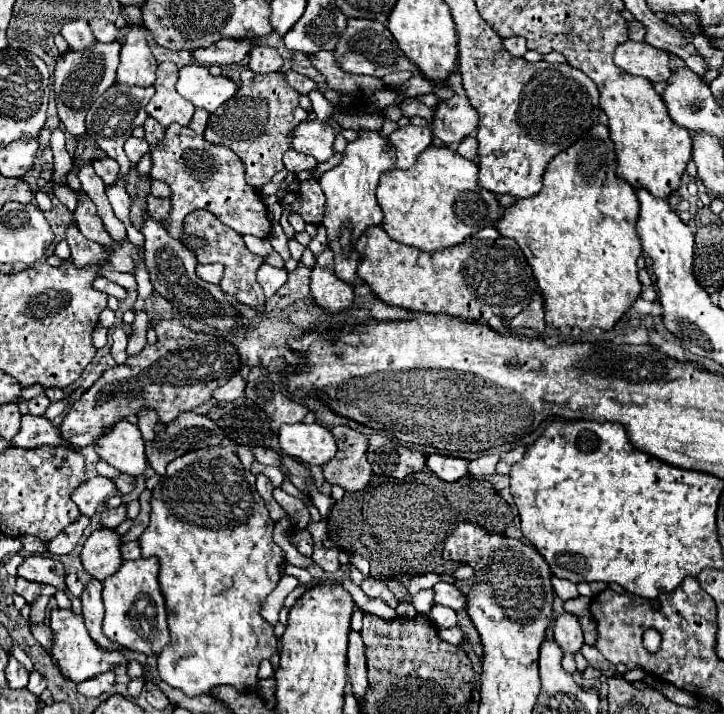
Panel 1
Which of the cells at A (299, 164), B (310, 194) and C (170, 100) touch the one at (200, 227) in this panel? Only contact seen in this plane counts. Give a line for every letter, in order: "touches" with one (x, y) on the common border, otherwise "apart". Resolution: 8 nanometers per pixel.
A: apart
B: apart
C: apart

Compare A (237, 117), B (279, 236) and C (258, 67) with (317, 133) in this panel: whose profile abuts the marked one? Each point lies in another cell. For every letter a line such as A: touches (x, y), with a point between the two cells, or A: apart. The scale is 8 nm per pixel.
A: touches (294, 127)
B: apart
C: apart

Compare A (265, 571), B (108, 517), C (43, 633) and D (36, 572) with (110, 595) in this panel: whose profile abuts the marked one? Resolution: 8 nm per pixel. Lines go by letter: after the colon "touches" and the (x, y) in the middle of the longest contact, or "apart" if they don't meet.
A: touches (164, 599)
B: apart
C: apart
D: apart

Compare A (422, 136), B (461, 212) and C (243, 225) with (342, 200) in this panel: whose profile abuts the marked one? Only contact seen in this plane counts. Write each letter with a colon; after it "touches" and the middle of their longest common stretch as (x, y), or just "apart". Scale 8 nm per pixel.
A: touches (395, 150)
B: touches (376, 196)
C: apart

